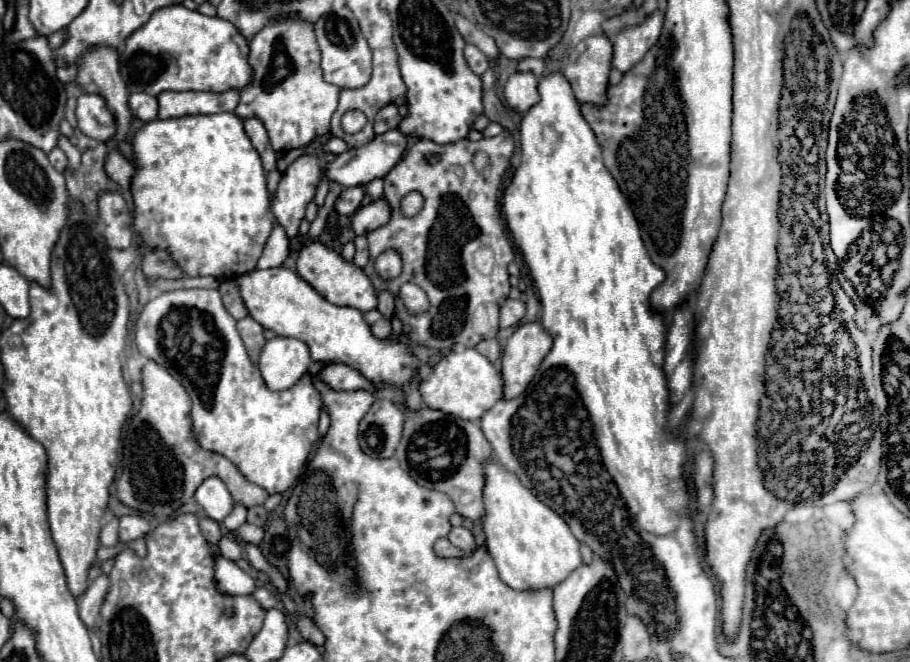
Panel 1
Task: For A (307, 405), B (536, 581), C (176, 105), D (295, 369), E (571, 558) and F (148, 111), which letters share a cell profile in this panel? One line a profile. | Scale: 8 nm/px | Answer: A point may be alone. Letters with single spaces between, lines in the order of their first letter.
A
B E
C
D
F

